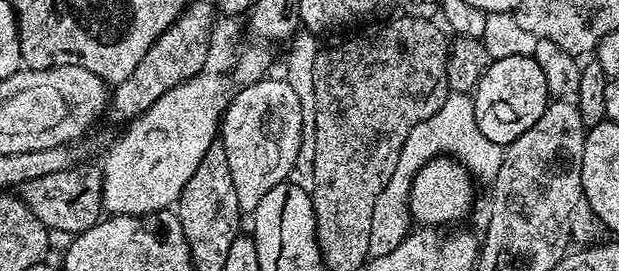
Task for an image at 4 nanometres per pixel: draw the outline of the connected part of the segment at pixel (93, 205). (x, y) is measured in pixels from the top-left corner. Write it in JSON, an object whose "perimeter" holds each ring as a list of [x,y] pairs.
{"perimeter":[[[84,163],[73,169],[43,175],[21,184],[19,196],[49,230],[76,235],[102,220],[102,170],[93,163]]]}

